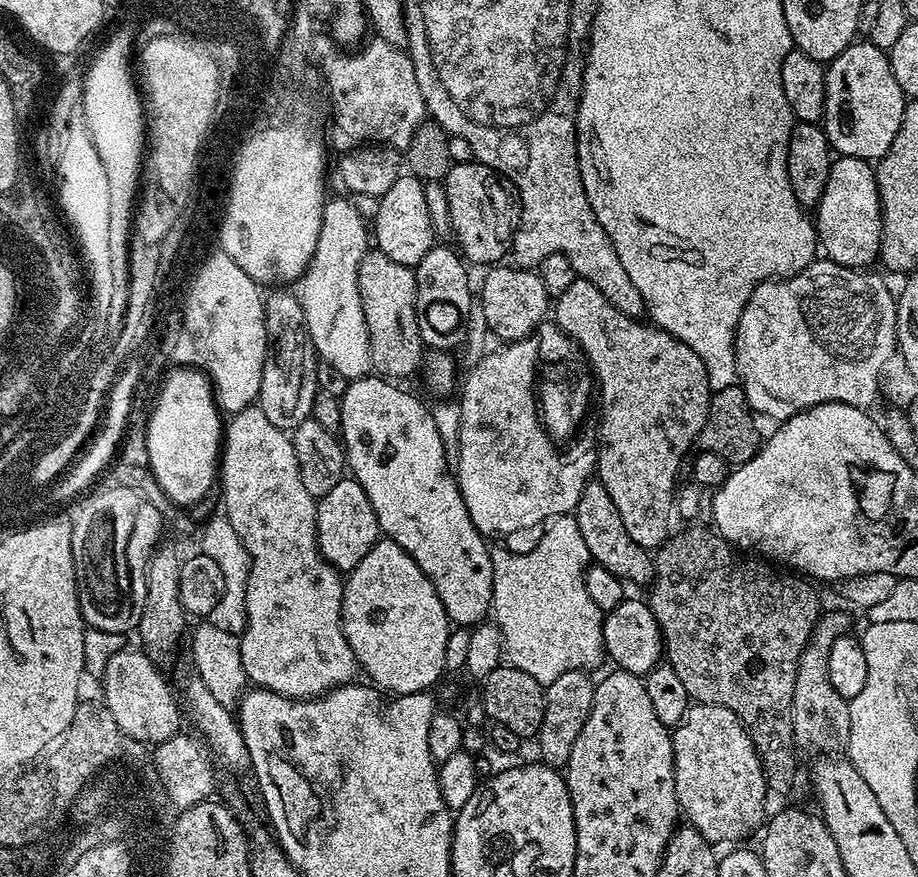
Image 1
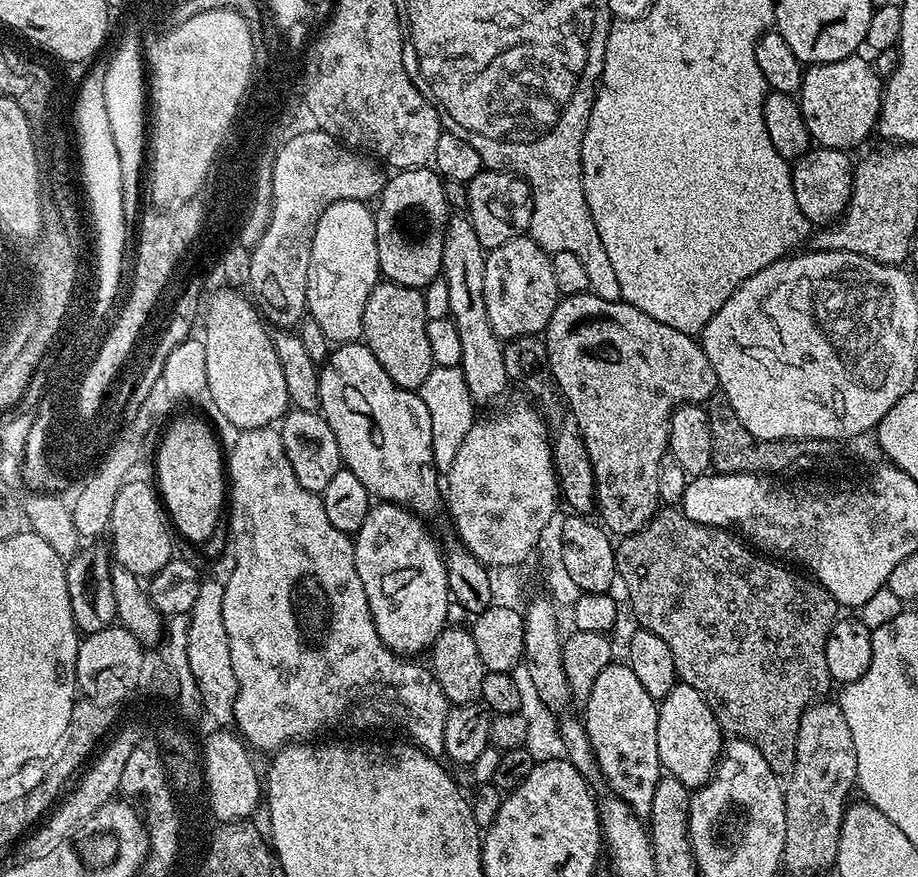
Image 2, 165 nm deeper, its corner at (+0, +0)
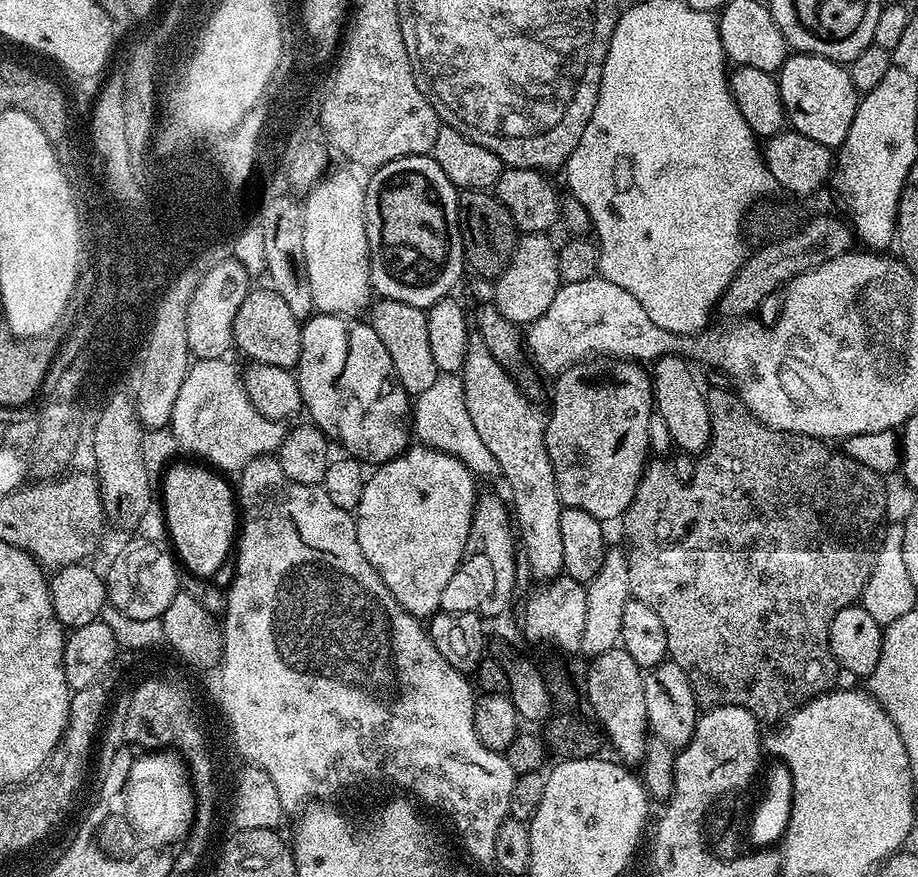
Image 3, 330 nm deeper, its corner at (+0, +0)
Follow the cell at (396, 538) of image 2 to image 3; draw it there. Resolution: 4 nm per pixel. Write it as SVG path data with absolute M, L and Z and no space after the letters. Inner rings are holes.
M409 446L405 448L400 455L379 465L373 472L376 473L373 476L371 473L365 479L364 489L362 490L362 502L358 502L358 506L354 510L358 546L362 546L362 554L366 554L366 562L370 562L370 566L374 566L374 570L382 578L382 582L386 582L390 594L394 594L396 601L410 615L417 618L431 617L433 614L441 611L446 586L450 586L450 578L454 578L454 574L460 568L460 560L464 557L466 538L470 534L470 526L472 525L472 508L476 505L476 497L478 495L478 489L476 489L476 484L478 484L477 477L473 476L472 472L458 458L454 458L442 450L434 450L423 446Z

